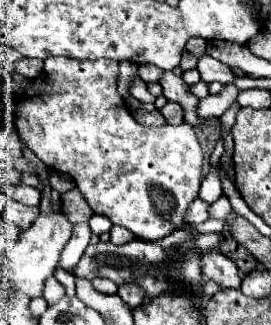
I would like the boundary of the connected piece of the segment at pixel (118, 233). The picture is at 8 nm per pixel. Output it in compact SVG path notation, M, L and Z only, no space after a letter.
M113 226L111 228L110 232L110 242L112 242L115 245L123 245L127 242L130 242L135 238L129 230L125 230L125 228L121 228L121 226Z

